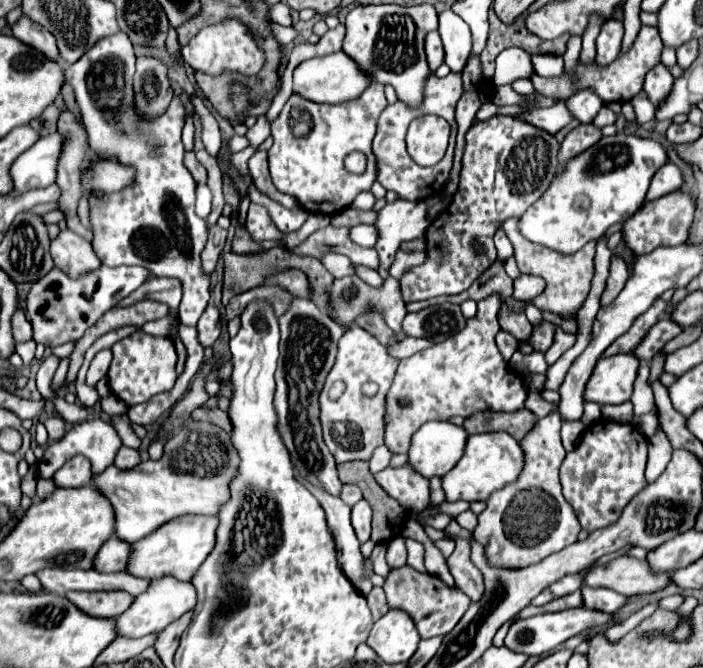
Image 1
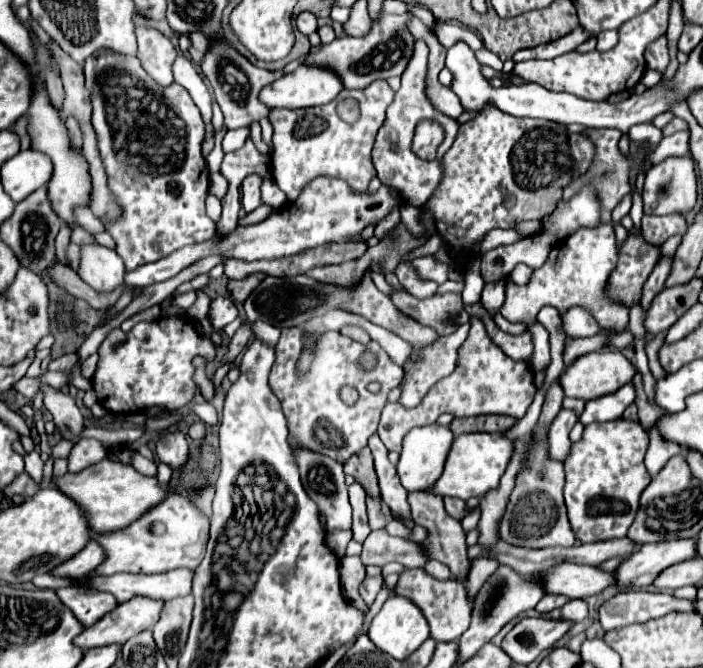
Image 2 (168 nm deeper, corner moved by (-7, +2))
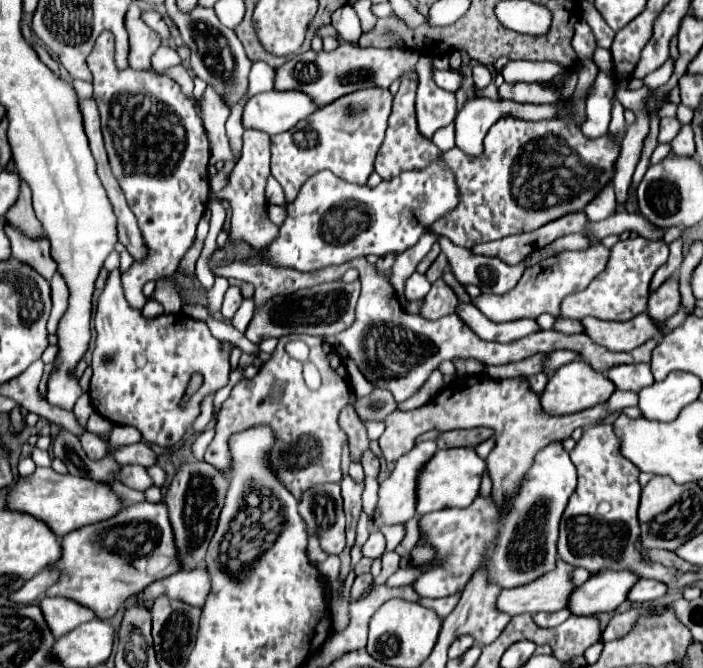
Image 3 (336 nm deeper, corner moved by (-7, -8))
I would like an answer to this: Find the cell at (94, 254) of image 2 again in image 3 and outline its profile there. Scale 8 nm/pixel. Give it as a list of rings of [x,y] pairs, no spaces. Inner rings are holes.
[[[112,270],[106,282],[102,296],[98,298],[96,310],[96,346],[92,352],[92,380],[90,380],[90,398],[92,406],[98,414],[102,414],[112,424],[128,424],[140,430],[142,438],[150,444],[172,448],[176,446],[182,436],[192,428],[194,420],[200,414],[200,404],[206,396],[214,396],[220,388],[228,384],[230,374],[230,356],[222,350],[222,342],[218,342],[208,326],[200,320],[194,320],[182,312],[178,314],[162,314],[158,318],[142,318],[142,314],[130,308],[124,300],[122,284],[120,284],[120,270]],[[192,374],[202,374],[204,390],[198,390],[188,396],[186,404],[186,388]]]

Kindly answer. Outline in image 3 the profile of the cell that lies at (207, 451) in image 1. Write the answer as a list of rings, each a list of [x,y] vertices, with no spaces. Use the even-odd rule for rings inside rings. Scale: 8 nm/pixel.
[[[36,468],[34,474],[24,478],[20,476],[6,498],[6,510],[24,512],[42,520],[58,538],[80,526],[112,518],[120,508],[118,496],[106,484],[82,480],[70,474],[58,474],[52,468]]]

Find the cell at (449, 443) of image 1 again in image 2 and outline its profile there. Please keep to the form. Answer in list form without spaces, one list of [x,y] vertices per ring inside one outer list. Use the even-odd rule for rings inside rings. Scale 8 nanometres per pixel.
[[[430,424],[424,428],[414,428],[404,438],[404,450],[400,454],[400,462],[396,466],[402,486],[410,490],[428,490],[434,486],[434,482],[442,476],[450,446],[454,442],[454,434],[450,428],[440,424]]]

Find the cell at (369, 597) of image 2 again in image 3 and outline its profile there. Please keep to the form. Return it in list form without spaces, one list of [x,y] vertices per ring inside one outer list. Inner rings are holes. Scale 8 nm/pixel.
[[[370,572],[356,576],[354,586],[352,586],[352,600],[358,600],[358,596],[360,596],[364,590],[368,590],[370,584],[372,584],[372,574],[370,574]]]

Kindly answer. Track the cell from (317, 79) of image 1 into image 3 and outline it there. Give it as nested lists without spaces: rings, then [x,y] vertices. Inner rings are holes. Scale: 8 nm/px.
[[[262,92],[252,96],[242,112],[244,130],[262,130],[268,136],[286,132],[318,106],[302,92]]]

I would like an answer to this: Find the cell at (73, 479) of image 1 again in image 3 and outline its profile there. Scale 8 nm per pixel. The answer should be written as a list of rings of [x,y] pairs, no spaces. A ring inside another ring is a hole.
[[[84,432],[80,436],[80,442],[82,442],[82,448],[84,452],[92,458],[92,460],[100,460],[106,456],[108,448],[106,448],[106,442],[98,436],[98,434],[92,434],[92,432]]]

